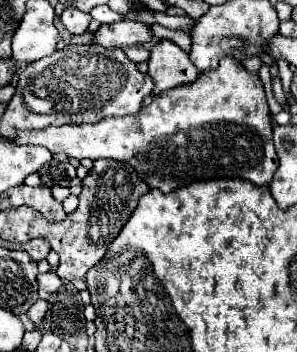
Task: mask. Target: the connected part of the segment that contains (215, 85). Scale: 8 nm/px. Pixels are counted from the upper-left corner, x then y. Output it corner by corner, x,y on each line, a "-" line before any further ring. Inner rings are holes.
234,57
220,59
216,71
200,73
196,83
174,87
164,95
156,95
138,115
106,117
92,125
60,125
40,131
22,131
16,143
32,143
50,149
52,153
66,153
76,159
116,159
132,165
142,181
158,187
162,193
172,193
194,181
208,179
246,179
254,185
268,185
278,169
278,155
272,141
270,111
264,97
262,81
258,75
248,73

